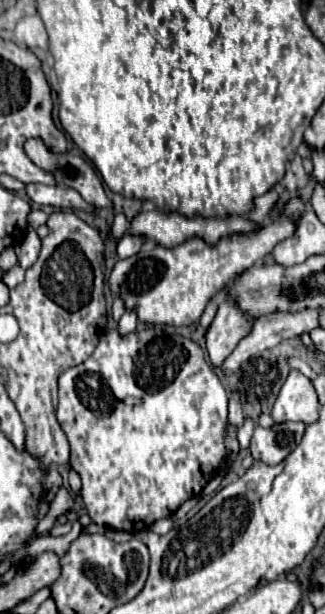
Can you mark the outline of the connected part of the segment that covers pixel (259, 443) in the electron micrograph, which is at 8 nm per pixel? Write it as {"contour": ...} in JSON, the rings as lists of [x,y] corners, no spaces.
{"contour":[[[275,423],[273,427],[255,427],[253,439],[251,439],[251,455],[255,461],[263,461],[267,465],[281,463],[293,447],[301,441],[305,433],[305,423]]]}

